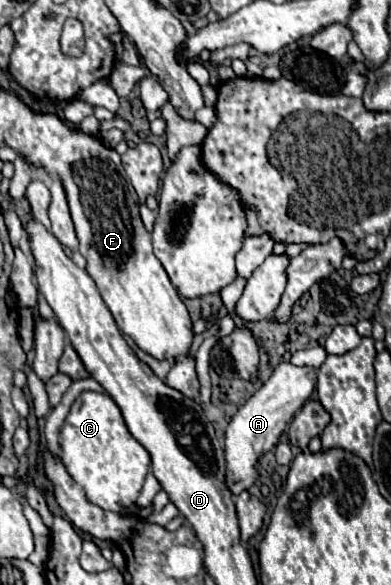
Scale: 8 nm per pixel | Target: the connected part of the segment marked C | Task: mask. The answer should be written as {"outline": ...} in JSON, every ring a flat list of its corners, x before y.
{"outline":[[83,392,73,402,61,426,61,458,75,482,83,486,89,502,113,512,135,504,151,468,149,452,131,436,115,400,97,392]]}

